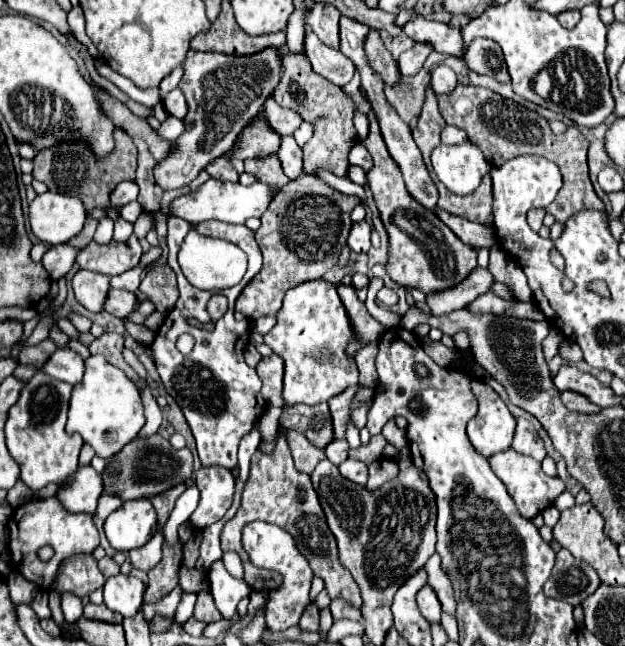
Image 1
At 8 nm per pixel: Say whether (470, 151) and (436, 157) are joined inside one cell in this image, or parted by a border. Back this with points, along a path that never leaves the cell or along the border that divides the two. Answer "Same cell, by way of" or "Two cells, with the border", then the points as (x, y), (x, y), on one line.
Same cell, by way of (444, 159)

